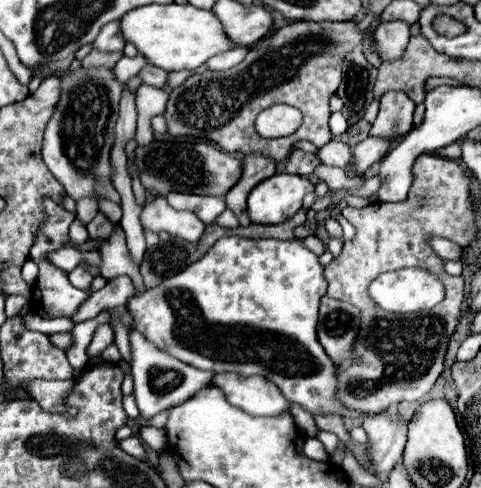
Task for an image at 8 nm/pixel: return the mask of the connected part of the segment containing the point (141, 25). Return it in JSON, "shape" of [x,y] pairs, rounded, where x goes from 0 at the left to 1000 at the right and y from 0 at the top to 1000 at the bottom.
{"shape":[[[395,6],[283,14],[249,39],[249,55],[262,88],[274,88],[304,117],[308,129],[345,145],[407,141],[420,129],[428,129],[441,113],[486,96],[445,27],[407,18]]]}

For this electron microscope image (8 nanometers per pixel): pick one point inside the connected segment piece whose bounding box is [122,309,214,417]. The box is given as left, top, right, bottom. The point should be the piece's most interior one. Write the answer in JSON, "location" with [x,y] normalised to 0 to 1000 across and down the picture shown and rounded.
{"location":[333,781]}

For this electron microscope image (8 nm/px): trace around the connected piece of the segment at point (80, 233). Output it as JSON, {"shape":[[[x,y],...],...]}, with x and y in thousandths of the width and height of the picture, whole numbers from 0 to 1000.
{"shape":[[[158,449],[154,457],[150,457],[150,465],[146,465],[146,494],[162,506],[162,502],[170,502],[170,498],[179,498],[183,494],[183,477],[179,477],[179,465]]]}

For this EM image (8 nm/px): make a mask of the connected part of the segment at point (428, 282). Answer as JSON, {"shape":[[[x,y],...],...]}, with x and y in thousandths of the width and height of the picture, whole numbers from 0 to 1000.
{"shape":[[[844,547],[844,551],[794,559],[769,584],[769,605],[782,617],[782,625],[819,641],[857,641],[869,633],[898,633],[923,613],[923,600],[927,592],[923,592],[919,572],[873,547]]]}

